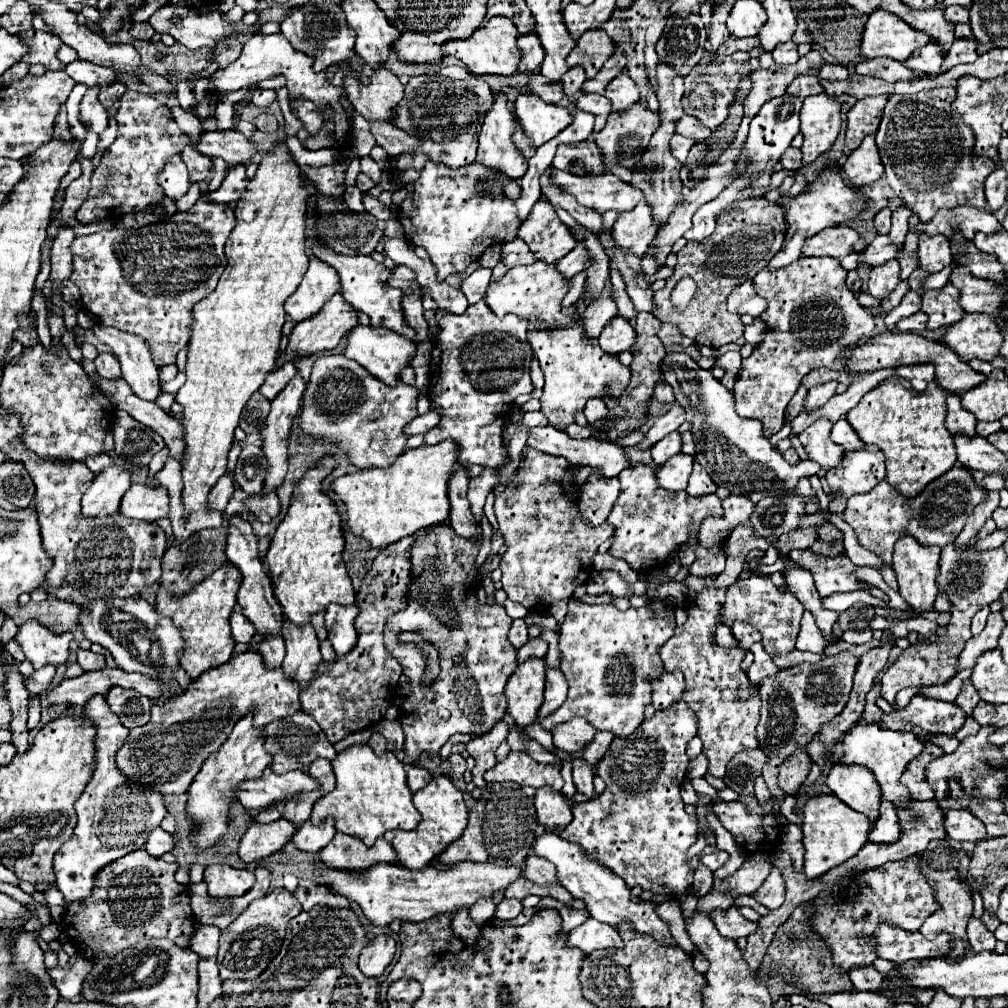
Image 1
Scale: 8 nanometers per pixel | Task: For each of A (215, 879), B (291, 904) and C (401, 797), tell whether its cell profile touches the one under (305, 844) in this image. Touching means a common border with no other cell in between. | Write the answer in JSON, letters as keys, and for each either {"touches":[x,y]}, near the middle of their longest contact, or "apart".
{"A":"apart","B":"apart","C":{"touches":[326,817]}}

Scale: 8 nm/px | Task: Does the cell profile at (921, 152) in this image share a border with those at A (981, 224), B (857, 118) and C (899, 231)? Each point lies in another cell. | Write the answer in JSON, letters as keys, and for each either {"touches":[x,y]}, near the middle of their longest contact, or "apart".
{"A":{"touches":[953,208]},"B":{"touches":[881,115]},"C":{"touches":[908,207]}}

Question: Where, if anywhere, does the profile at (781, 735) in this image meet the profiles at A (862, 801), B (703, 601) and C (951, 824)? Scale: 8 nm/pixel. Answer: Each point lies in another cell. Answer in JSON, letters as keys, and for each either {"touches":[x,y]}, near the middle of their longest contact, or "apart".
{"A":"apart","B":{"touches":[757,718]},"C":"apart"}

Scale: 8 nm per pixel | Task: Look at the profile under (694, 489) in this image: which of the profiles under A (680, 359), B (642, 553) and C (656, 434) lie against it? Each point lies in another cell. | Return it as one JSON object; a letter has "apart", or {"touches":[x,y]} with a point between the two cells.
{"A":{"touches":[707,472]},"B":{"touches":[697,496]},"C":"apart"}

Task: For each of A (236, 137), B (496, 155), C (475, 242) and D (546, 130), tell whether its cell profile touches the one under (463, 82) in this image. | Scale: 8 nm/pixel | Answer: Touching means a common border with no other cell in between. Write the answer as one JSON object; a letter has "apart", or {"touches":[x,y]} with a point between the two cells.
{"A":"apart","B":{"touches":[481,126]},"C":{"touches":[438,163]},"D":"apart"}

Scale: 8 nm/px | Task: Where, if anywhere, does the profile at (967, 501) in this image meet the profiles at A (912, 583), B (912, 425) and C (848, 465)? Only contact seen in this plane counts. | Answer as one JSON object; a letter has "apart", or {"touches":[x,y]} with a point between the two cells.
{"A":{"touches":[916,540]},"B":{"touches":[924,487]},"C":{"touches":[868,491]}}

